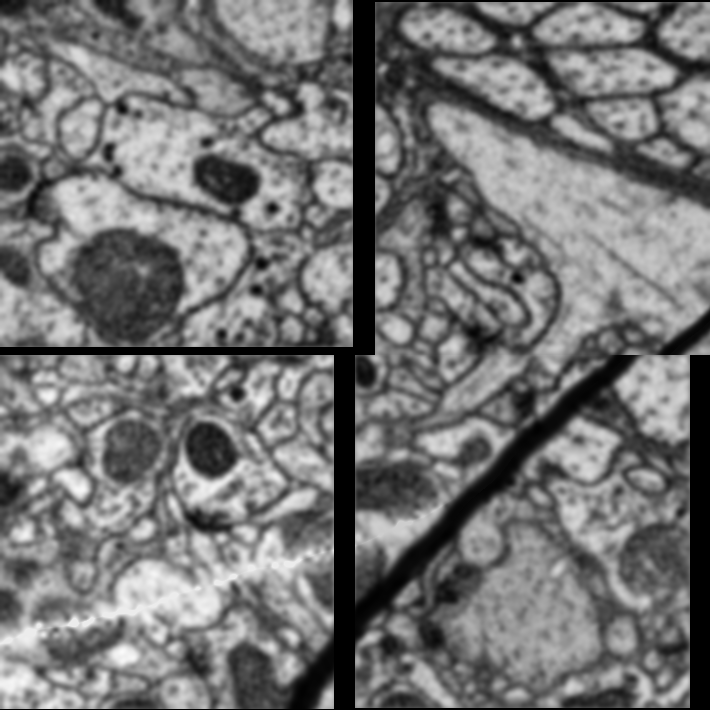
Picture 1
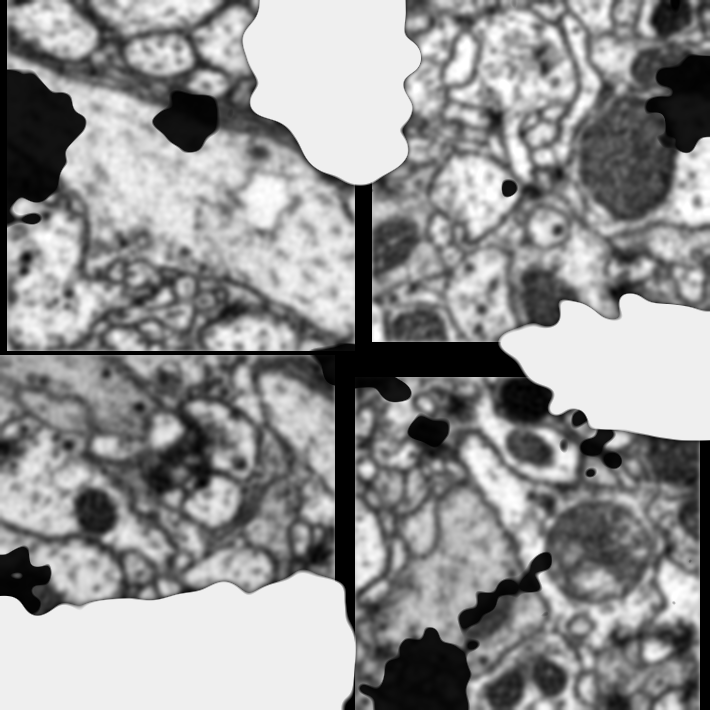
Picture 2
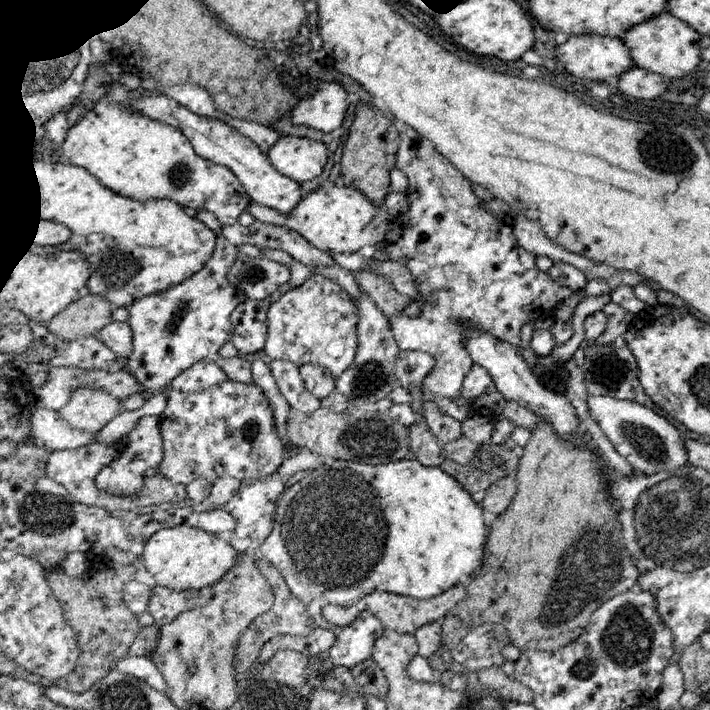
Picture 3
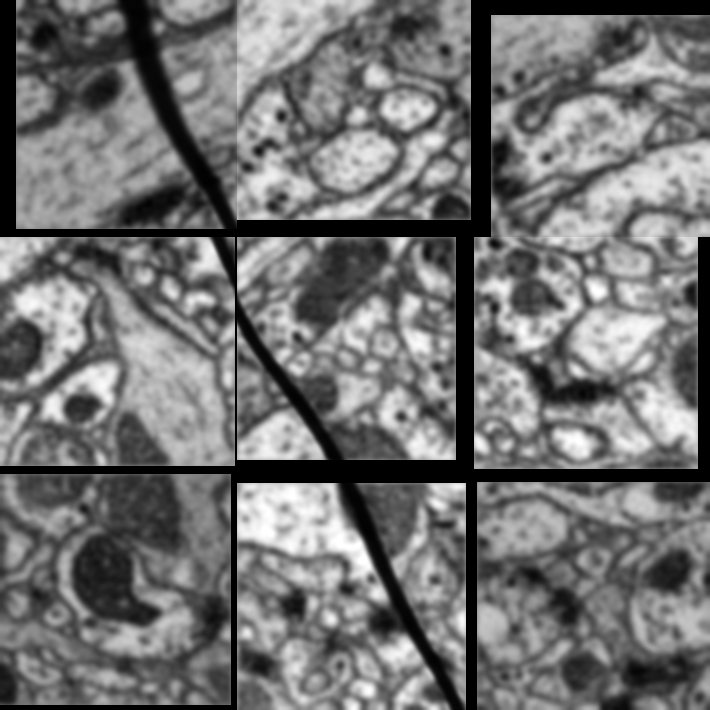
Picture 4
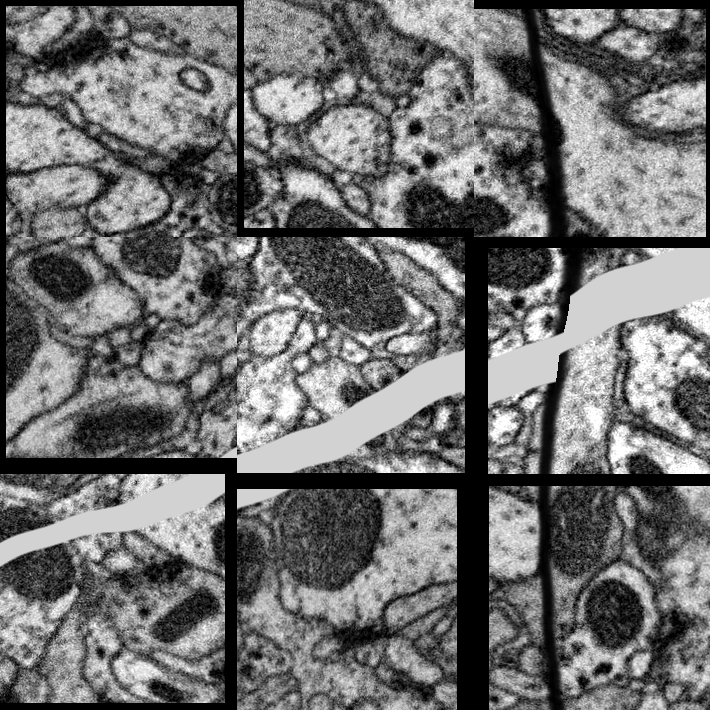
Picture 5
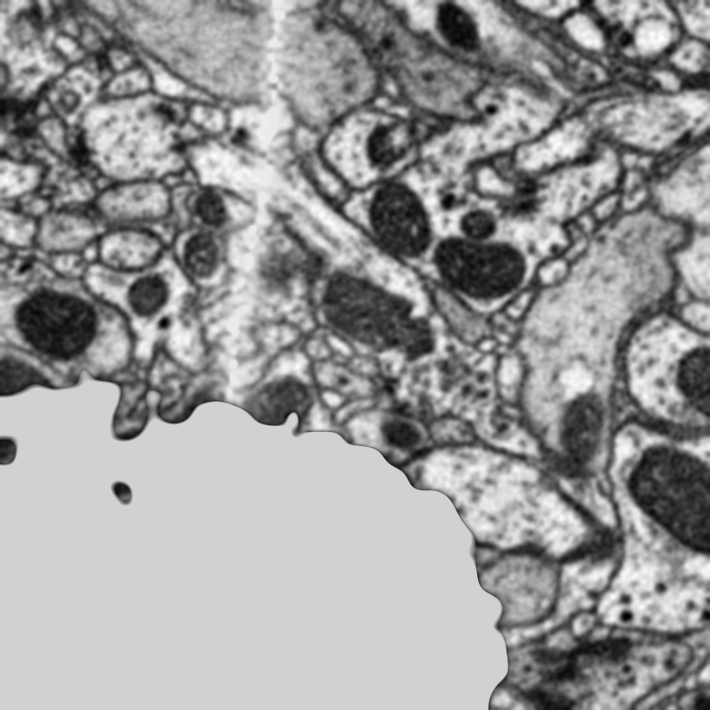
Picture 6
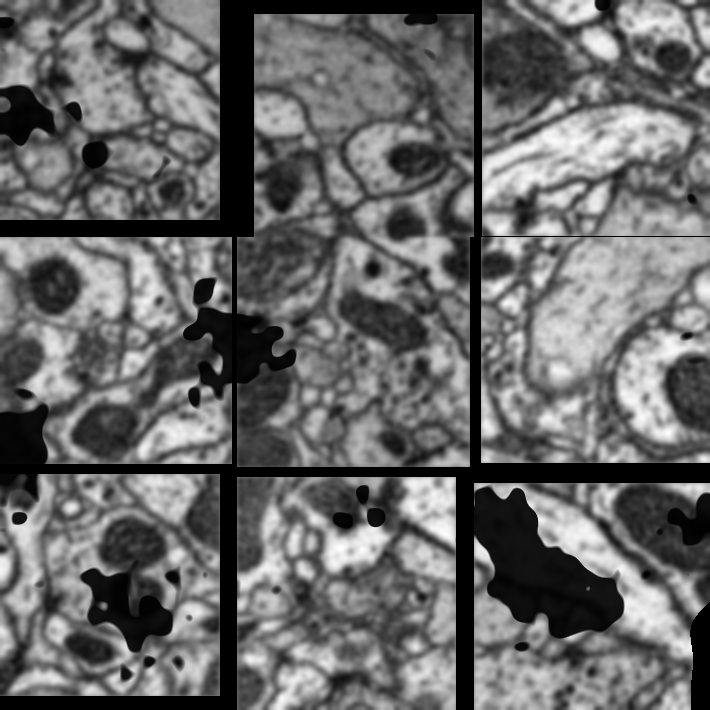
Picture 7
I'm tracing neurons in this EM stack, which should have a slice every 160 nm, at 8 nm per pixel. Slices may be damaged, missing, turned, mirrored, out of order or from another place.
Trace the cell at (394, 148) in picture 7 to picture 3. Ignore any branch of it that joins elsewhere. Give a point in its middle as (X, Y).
(339, 221)

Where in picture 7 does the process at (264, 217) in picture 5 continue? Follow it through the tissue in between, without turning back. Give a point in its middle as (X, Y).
(286, 194)

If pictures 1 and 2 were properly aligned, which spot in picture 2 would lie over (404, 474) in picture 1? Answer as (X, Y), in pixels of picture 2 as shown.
(693, 49)

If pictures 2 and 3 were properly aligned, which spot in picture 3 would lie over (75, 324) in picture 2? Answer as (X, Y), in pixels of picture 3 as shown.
(496, 325)

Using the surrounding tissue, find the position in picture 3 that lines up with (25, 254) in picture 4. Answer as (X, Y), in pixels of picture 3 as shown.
(700, 305)

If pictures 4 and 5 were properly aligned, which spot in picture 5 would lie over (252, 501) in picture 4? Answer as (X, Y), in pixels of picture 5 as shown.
(495, 530)

